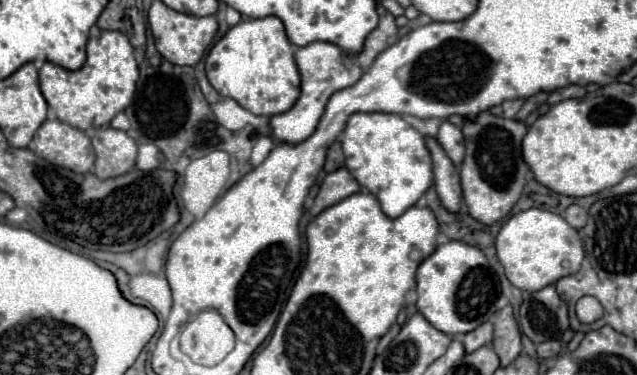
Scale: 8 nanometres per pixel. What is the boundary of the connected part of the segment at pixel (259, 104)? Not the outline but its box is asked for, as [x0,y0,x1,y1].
[207,16,299,116]

